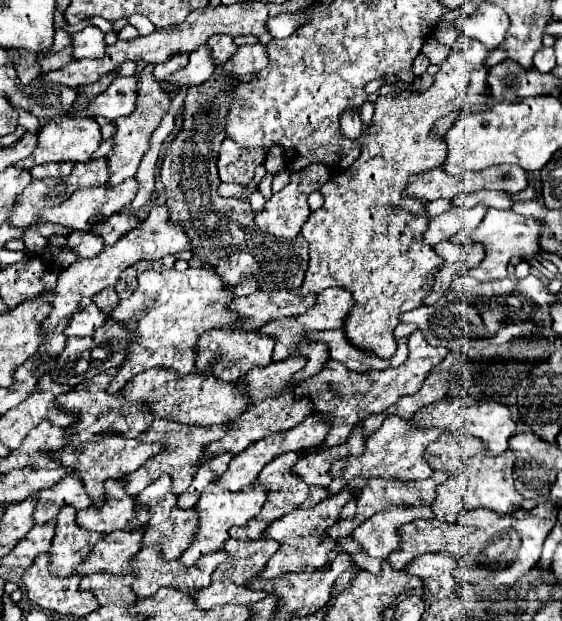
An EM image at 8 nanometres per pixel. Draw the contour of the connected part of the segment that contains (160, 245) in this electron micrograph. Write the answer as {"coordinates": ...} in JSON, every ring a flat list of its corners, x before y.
{"coordinates":[[153,206,151,214,147,216,147,220,143,220,137,228,133,228,125,236,121,236,113,246,105,246,103,252,99,256,91,258,91,260,73,262,69,268,65,268,59,274,59,280,57,280,57,286,55,286,55,300,51,302,53,310,51,310,49,318,45,318,45,322,41,322,41,334,45,338,41,340,41,346,37,350,41,360,35,362,35,366,43,364,43,362,49,362,57,354,61,354,61,350,65,348,63,330,67,328,69,316,77,310,77,302,81,298,93,298,103,288,115,286,119,276,121,276,121,272,127,270,129,266,133,266,135,262,157,260,157,258,163,258,165,254,177,254,181,250,191,250,187,234,181,230,179,224,167,222,167,218,169,218,169,214,167,214,165,206]]}

